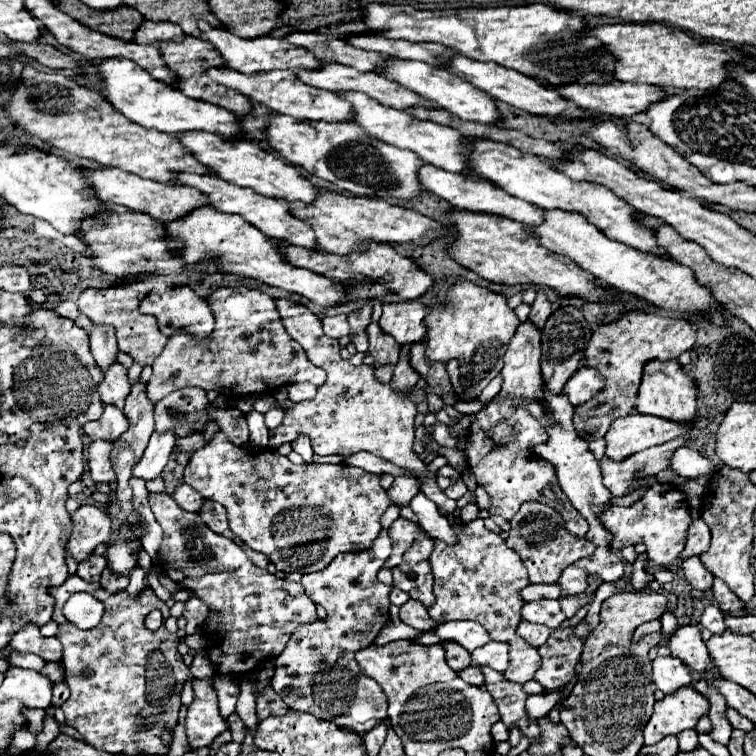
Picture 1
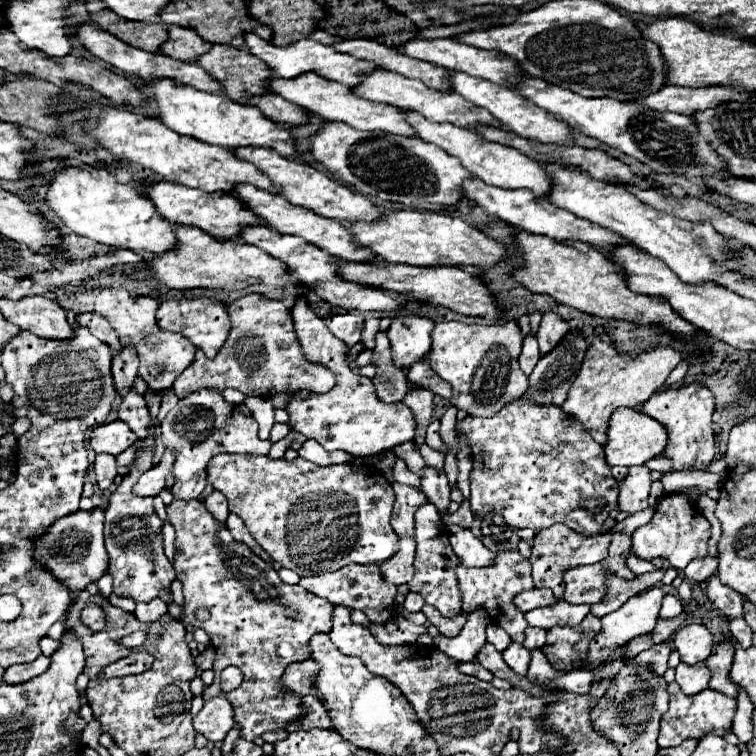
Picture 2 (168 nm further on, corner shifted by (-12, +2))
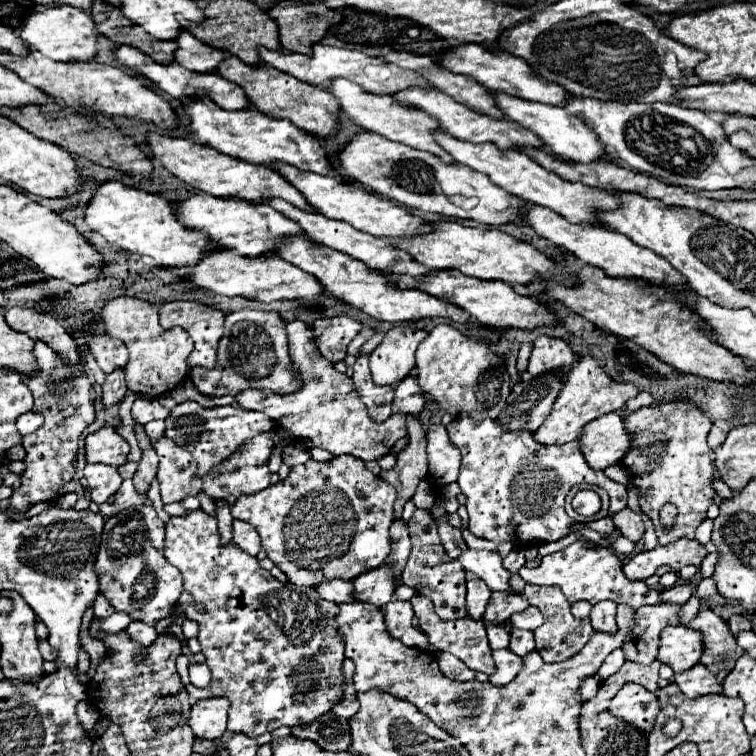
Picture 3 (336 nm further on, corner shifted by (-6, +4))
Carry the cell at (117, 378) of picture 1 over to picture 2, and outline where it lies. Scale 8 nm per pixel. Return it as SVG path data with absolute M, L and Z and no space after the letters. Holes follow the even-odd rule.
M134 388L126 396L122 396L118 404L118 418L124 420L138 438L144 438L144 430L150 424L150 414L144 396L138 394Z

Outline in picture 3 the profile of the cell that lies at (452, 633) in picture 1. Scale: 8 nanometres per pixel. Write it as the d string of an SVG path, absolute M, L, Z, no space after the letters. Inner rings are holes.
M488 624L488 642L490 642L490 648L492 650L498 650L498 648L508 648L510 644L510 634L500 626L500 624Z

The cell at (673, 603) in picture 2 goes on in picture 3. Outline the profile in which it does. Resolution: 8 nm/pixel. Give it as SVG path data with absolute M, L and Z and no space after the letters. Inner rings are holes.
M580 538L568 548L548 554L542 558L538 568L520 568L518 574L526 584L536 584L536 586L558 586L564 596L568 598L570 604L578 600L588 600L590 604L598 604L602 600L612 600L616 604L626 604L630 608L640 608L640 606L650 606L660 602L660 592L654 588L648 588L642 582L632 582L624 578L622 572L622 562L610 548L600 547L589 548L582 544L582 541L589 541Z

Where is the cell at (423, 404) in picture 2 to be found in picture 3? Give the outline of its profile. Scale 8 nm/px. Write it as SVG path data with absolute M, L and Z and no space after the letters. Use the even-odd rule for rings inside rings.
M414 416L414 420L408 420L408 438L410 444L398 454L398 462L394 470L386 470L380 476L392 484L398 492L398 498L394 502L394 520L402 518L404 504L414 496L420 480L428 476L426 468L426 436L422 430L420 420Z

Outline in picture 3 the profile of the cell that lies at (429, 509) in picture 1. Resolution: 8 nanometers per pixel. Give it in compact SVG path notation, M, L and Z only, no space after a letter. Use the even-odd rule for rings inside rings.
M466 550L458 560L464 570L474 572L478 578L482 578L490 586L490 590L518 594L510 586L510 572L502 566L502 558L498 552Z

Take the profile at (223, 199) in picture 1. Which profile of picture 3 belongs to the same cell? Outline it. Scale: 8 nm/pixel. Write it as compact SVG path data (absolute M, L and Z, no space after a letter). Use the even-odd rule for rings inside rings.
M268 200L268 204L272 208L276 208L278 212L282 212L284 216L290 216L292 220L298 220L298 224L302 224L302 230L306 232L308 238L312 238L314 242L318 244L324 244L332 250L338 250L338 252L344 252L360 262L364 262L366 266L374 268L374 270L380 270L384 274L408 274L408 276L424 276L428 274L430 270L426 270L422 264L418 264L406 250L394 246L388 238L378 238L378 236L370 236L366 232L360 232L356 230L354 226L350 226L348 222L340 222L340 220L332 220L332 218L326 218L318 212L304 212L288 202L282 202L282 200Z

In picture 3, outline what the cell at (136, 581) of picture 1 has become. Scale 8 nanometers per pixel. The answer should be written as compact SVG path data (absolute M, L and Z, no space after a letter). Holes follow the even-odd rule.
M130 622L126 628L130 640L138 642L140 646L150 646L154 644L154 640L158 638L156 628L150 628L150 624L138 624L138 622Z

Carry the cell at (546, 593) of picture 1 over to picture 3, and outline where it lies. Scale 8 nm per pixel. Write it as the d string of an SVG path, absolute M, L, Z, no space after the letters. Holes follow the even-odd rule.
M492 592L482 620L492 622L492 624L504 624L510 620L512 614L526 610L526 606L528 604L526 604L526 598L522 594L504 596L504 592Z

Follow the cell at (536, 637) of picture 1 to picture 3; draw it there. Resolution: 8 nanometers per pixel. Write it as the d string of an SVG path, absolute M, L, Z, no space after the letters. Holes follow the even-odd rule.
M512 630L510 632L510 650L518 656L526 656L534 648L534 634L530 630Z

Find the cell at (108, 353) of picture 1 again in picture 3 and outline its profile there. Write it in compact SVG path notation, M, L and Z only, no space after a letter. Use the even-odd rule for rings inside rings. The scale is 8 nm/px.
M114 370L114 374L108 374L102 386L102 402L106 408L120 404L122 398L126 396L126 380L124 380L124 370Z

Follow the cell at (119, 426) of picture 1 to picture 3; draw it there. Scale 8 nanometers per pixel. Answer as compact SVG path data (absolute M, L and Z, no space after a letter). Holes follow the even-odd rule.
M102 428L94 434L86 436L86 462L88 464L110 464L114 468L128 462L130 446L128 442L114 430Z

